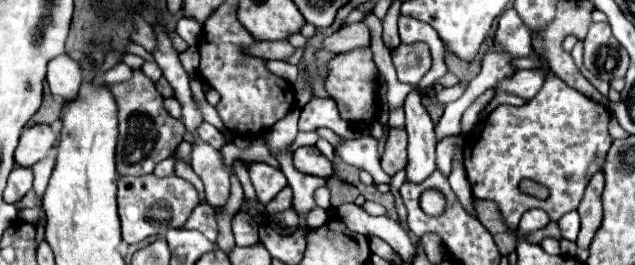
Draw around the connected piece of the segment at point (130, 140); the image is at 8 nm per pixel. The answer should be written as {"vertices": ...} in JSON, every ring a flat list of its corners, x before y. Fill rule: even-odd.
{"vertices":[[132,70,132,78,118,84,104,84,114,94,118,106,118,156,116,170,120,176,150,174,158,162,166,160,182,142,184,124,172,118,162,104,162,96,154,82,142,70]]}

